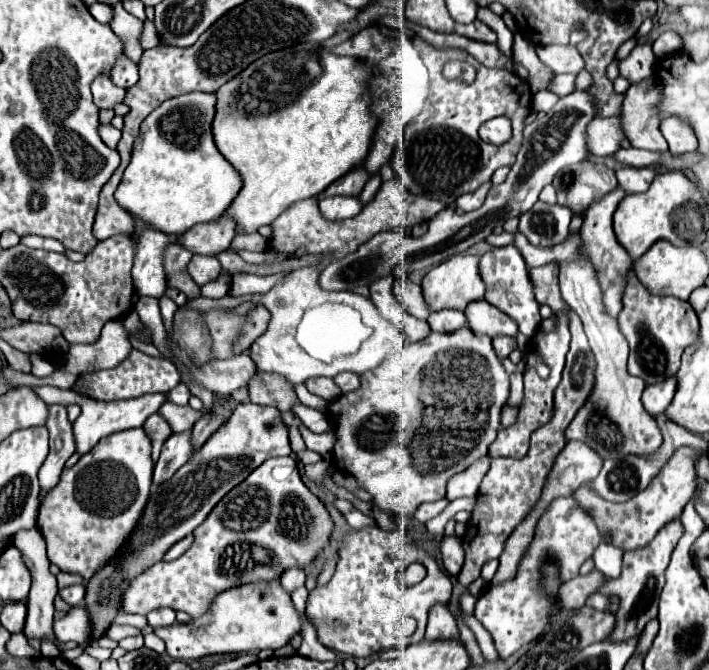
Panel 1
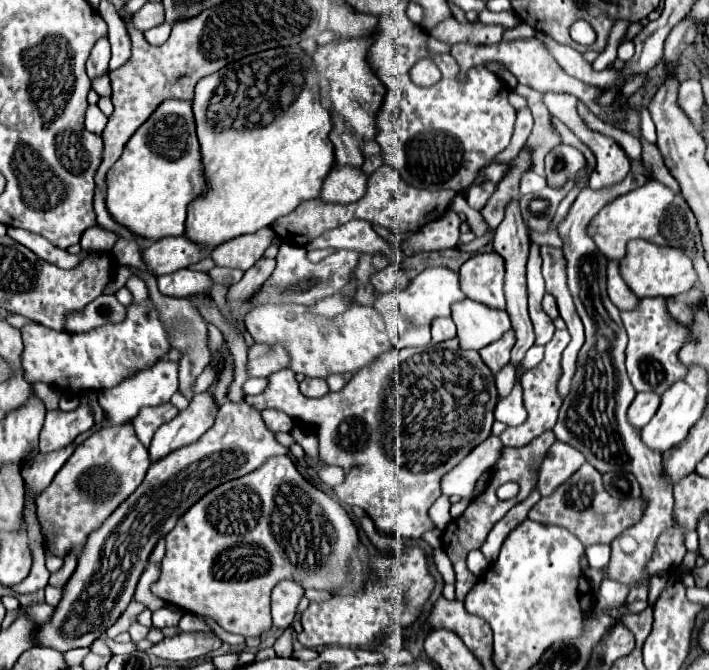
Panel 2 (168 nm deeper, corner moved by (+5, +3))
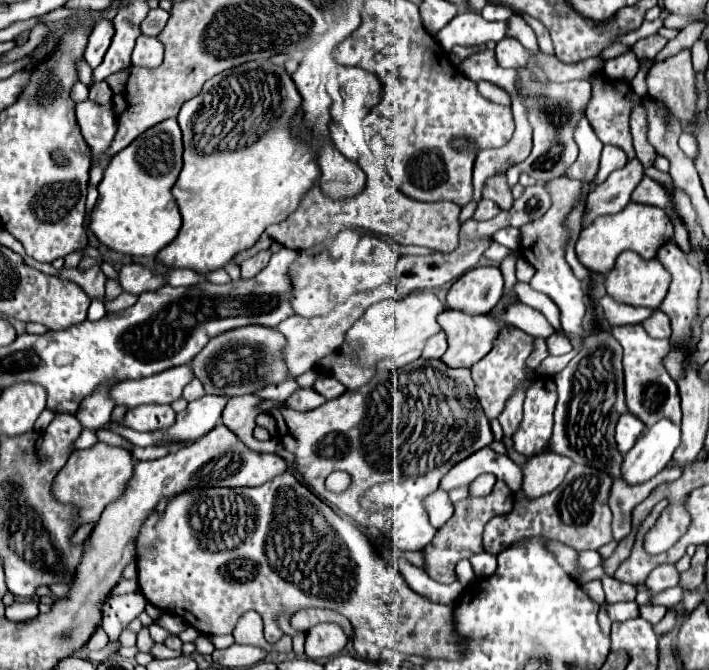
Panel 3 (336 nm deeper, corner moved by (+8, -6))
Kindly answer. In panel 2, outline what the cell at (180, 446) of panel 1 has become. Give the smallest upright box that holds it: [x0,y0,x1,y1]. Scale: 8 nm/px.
[148,391,218,459]

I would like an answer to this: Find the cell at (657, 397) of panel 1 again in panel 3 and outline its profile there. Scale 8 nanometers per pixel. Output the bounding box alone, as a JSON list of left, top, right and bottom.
[615,414,645,454]

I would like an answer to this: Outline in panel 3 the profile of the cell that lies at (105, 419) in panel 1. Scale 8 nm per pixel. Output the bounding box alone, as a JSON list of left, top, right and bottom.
[109,366,193,408]

